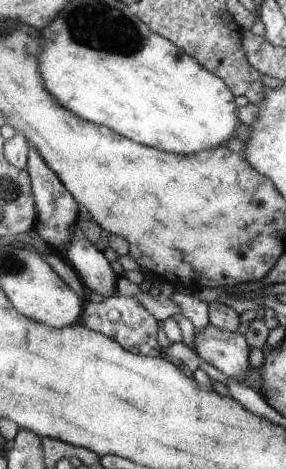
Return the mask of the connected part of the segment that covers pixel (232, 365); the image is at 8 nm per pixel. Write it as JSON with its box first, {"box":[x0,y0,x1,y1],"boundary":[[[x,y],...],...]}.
{"box":[194,324,249,384],"boundary":[[[213,324],[195,330],[194,350],[202,361],[219,369],[226,377],[246,384],[249,373],[249,343],[239,332],[226,332]]]}

